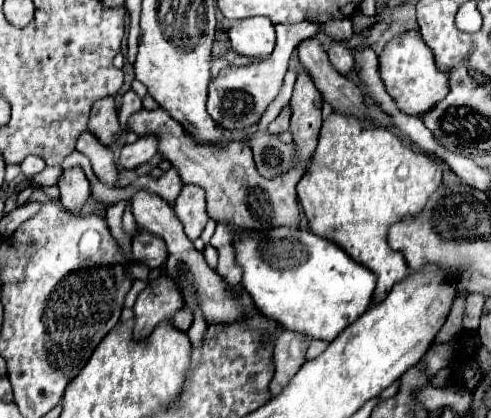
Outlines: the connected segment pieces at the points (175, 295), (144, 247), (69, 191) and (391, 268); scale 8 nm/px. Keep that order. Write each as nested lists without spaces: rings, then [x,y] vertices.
[[[162,273],[158,279],[154,279],[154,285],[146,287],[136,299],[134,337],[138,341],[148,337],[154,325],[170,319],[182,307],[182,293],[178,291],[178,287],[174,287],[174,281],[166,273]]]
[[[140,231],[132,241],[132,251],[140,263],[144,263],[150,269],[156,269],[166,263],[166,245],[158,235],[150,235],[148,231]]]
[[[80,167],[62,171],[56,185],[60,189],[60,203],[72,213],[78,213],[78,209],[90,197],[90,183]]]
[[[330,113],[322,121],[318,147],[296,191],[310,231],[340,245],[378,277],[374,293],[374,303],[378,303],[390,293],[394,283],[408,275],[402,253],[392,251],[386,241],[388,227],[418,215],[440,183],[442,169],[430,155],[402,145],[396,135],[378,123]]]

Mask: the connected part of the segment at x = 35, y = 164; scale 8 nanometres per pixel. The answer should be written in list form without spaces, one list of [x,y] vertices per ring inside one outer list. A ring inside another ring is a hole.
[[[28,155],[24,161],[22,161],[22,173],[24,173],[24,177],[26,179],[30,179],[30,177],[34,177],[34,175],[38,175],[44,167],[46,167],[46,163],[40,159],[40,157],[36,157],[36,155]]]

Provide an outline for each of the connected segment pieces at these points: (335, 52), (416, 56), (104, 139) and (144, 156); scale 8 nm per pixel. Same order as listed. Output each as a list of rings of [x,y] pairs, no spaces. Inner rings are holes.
[[[334,41],[326,49],[326,53],[328,53],[328,59],[330,59],[330,63],[334,65],[334,69],[338,73],[346,75],[352,69],[352,65],[354,65],[354,53],[352,53],[352,47],[348,47],[344,41]]]
[[[406,31],[398,37],[394,37],[384,51],[380,53],[380,77],[386,85],[386,91],[390,97],[394,97],[398,109],[406,115],[422,117],[424,111],[434,107],[434,103],[442,101],[446,97],[450,77],[446,71],[438,69],[434,63],[434,55],[430,47],[422,41],[418,31]]]
[[[104,97],[94,103],[88,121],[88,131],[96,135],[106,147],[110,147],[124,133],[118,123],[118,111],[114,109],[114,97]]]
[[[140,137],[136,143],[132,145],[124,145],[120,159],[118,159],[118,169],[126,171],[126,169],[136,169],[138,165],[150,161],[150,157],[156,155],[158,149],[158,139],[156,137]]]

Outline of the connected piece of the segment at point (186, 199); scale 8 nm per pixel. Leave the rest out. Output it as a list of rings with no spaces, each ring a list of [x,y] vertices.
[[[196,185],[182,187],[182,193],[174,203],[174,211],[176,211],[178,219],[182,221],[186,235],[198,239],[202,229],[208,223],[206,195],[204,195],[202,187],[196,187]]]

